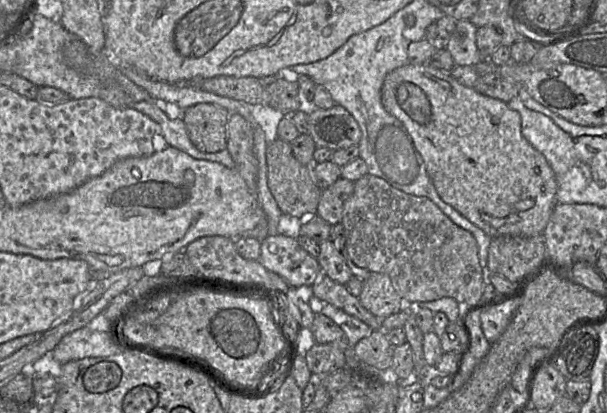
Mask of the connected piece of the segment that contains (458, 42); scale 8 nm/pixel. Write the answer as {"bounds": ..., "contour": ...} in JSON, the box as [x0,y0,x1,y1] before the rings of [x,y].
{"bounds":[446,19,483,66],"contour":[[[469,19],[456,22],[455,31],[446,46],[456,65],[475,66],[483,60],[476,44],[477,30]]]}

